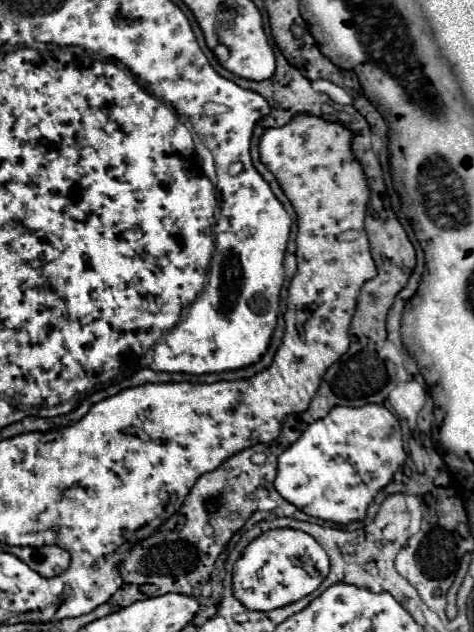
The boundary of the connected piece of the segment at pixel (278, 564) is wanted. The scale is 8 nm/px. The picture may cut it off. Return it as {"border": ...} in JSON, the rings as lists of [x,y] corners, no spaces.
{"border":[[[271,529],[253,539],[233,565],[233,595],[251,611],[273,611],[313,593],[329,573],[329,557],[305,531]]]}

